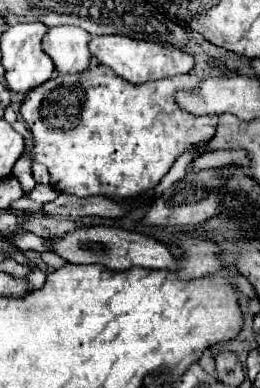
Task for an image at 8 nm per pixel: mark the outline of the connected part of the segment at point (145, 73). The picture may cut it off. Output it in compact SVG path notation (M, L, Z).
M95 35L89 41L89 51L93 57L97 57L97 61L101 65L107 65L109 69L115 71L115 75L119 75L121 79L135 83L135 85L183 75L193 69L193 57L179 51L177 47L167 49L167 47L161 47L161 45L155 45L149 41L139 41L139 39L131 39L131 37L123 37L123 35Z

